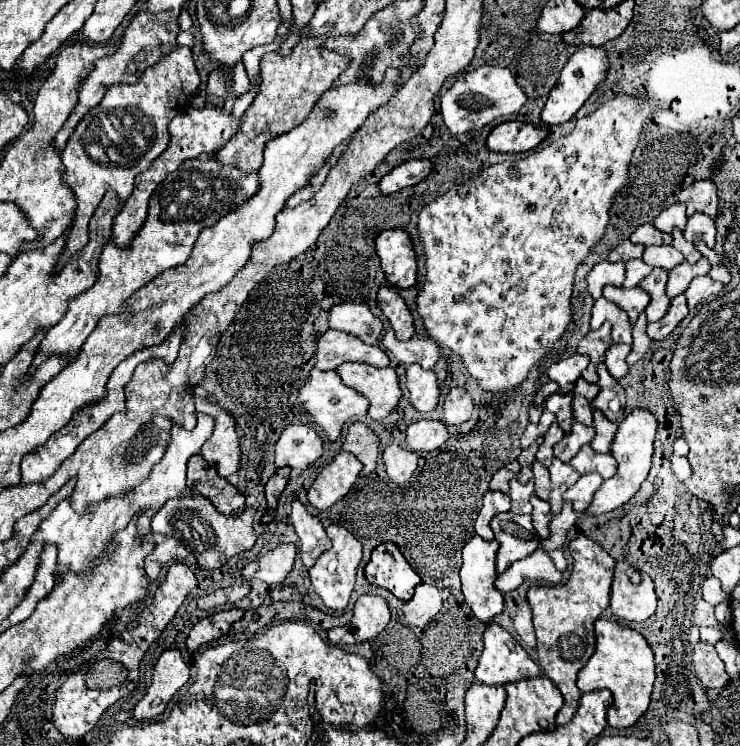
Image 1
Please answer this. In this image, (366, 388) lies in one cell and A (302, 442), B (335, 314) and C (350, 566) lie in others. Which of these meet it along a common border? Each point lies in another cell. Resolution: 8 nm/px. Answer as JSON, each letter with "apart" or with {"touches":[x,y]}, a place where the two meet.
{"A":"apart","B":"apart","C":"apart"}

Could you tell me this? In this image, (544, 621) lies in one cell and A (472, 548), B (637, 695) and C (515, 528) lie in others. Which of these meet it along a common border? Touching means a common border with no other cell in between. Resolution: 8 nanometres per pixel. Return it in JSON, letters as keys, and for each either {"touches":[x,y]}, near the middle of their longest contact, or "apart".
{"A":"apart","B":{"touches":[589,658]},"C":"apart"}

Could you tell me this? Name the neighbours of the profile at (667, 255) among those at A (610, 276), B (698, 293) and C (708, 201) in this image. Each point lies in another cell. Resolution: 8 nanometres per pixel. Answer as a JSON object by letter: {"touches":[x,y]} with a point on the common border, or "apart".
{"A":"apart","B":"apart","C":"apart"}

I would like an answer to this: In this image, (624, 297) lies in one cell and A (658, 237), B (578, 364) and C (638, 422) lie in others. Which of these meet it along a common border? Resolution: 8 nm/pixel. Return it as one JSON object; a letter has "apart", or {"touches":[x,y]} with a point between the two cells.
{"A":"apart","B":"apart","C":"apart"}

